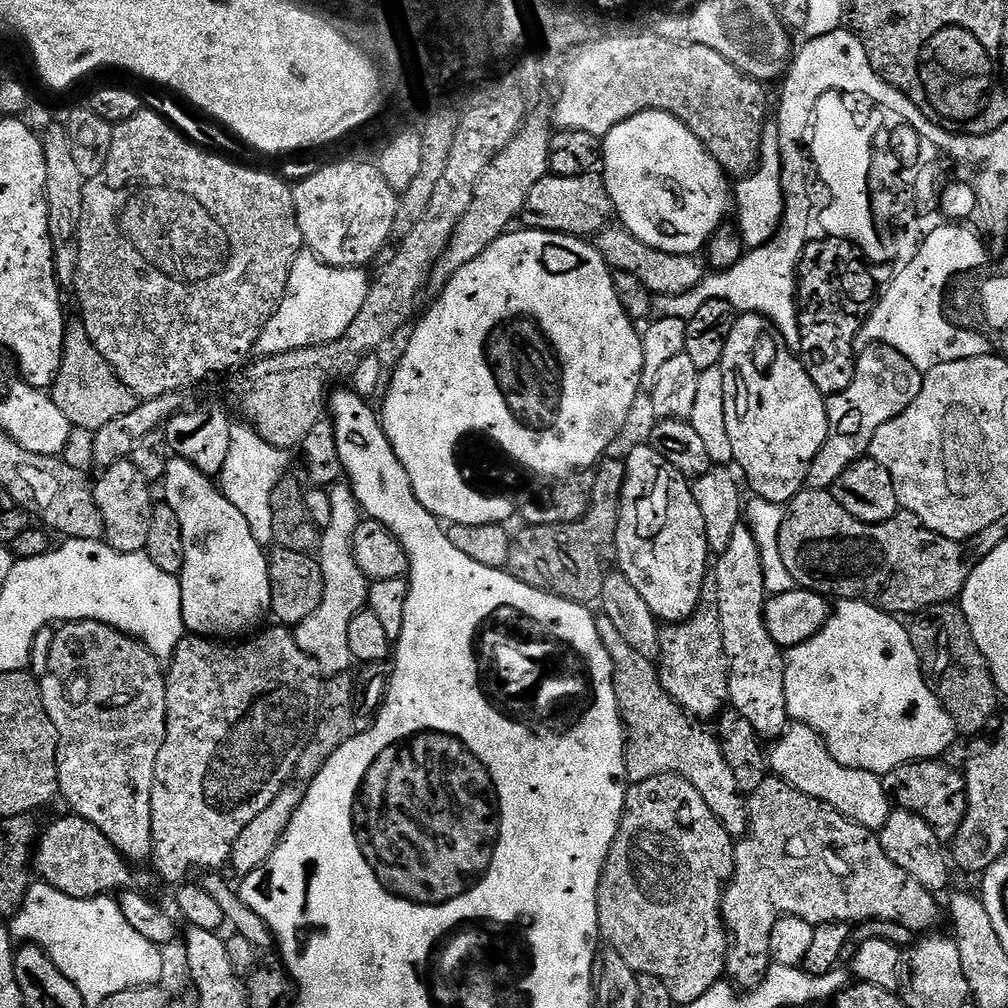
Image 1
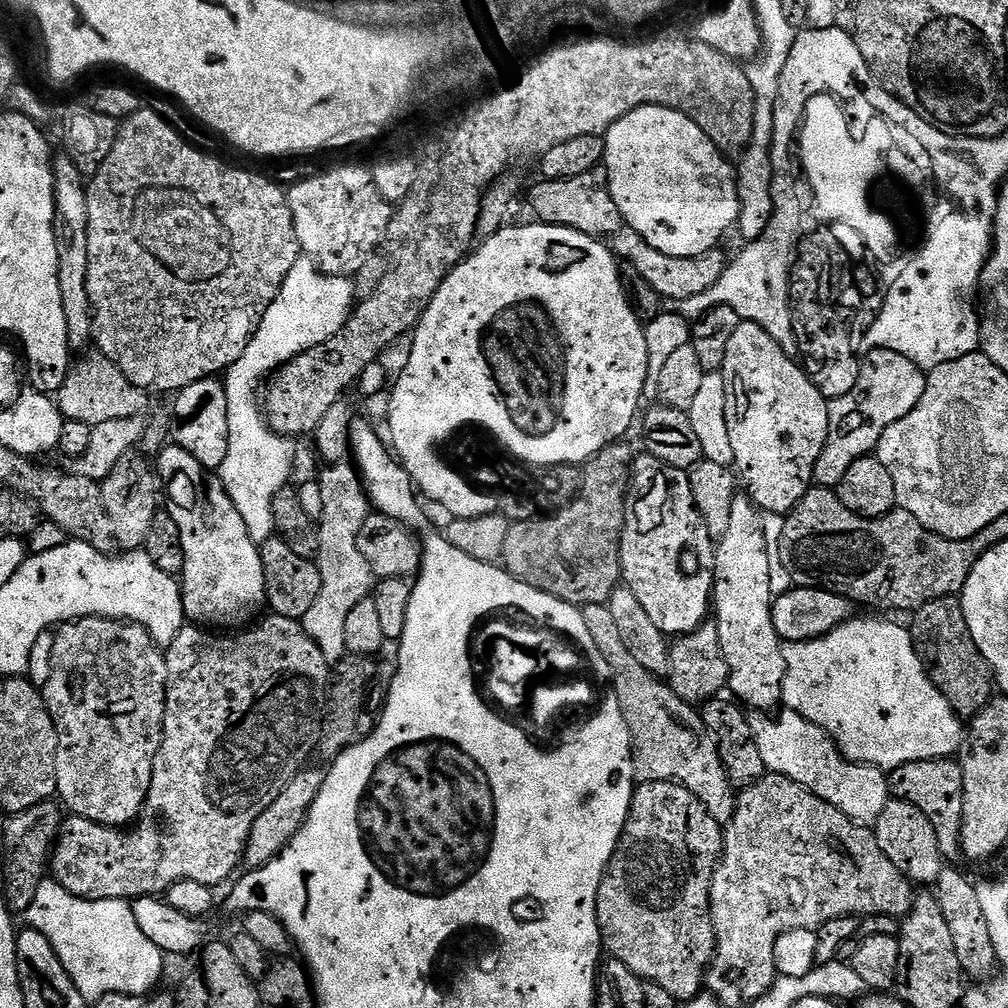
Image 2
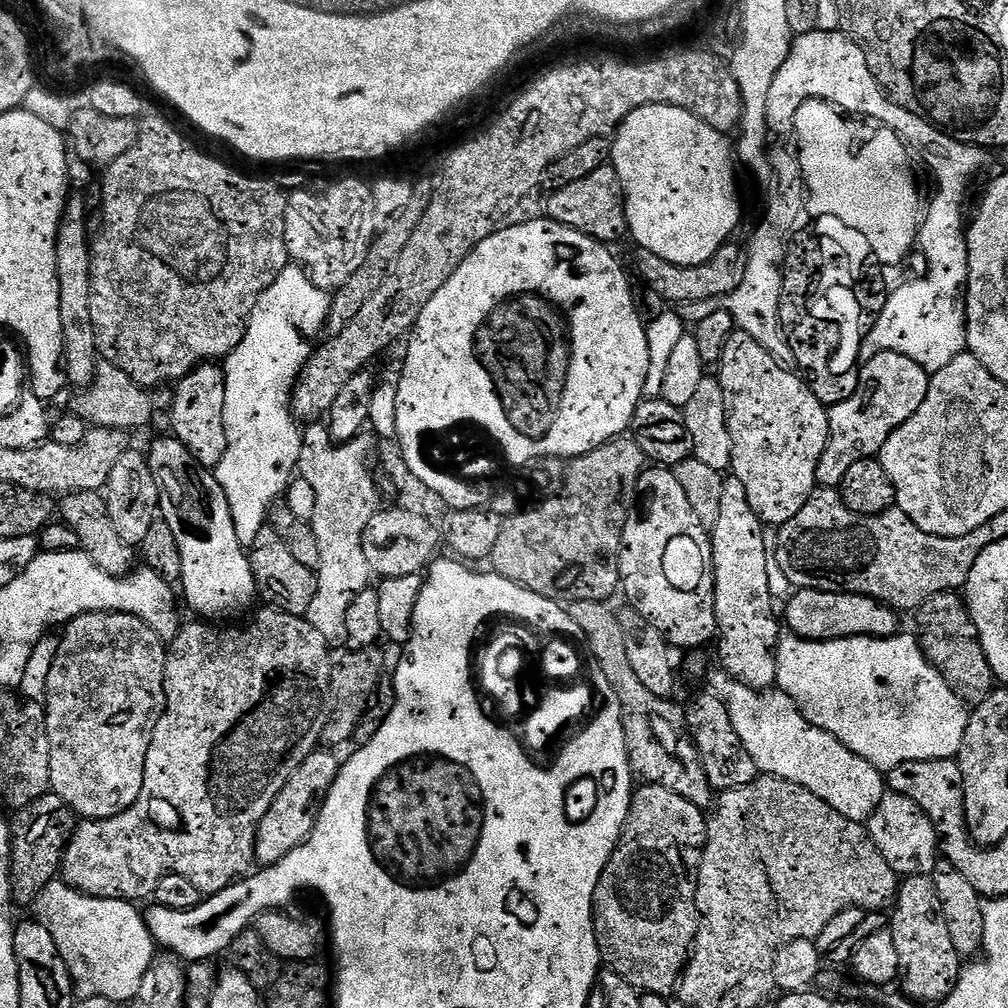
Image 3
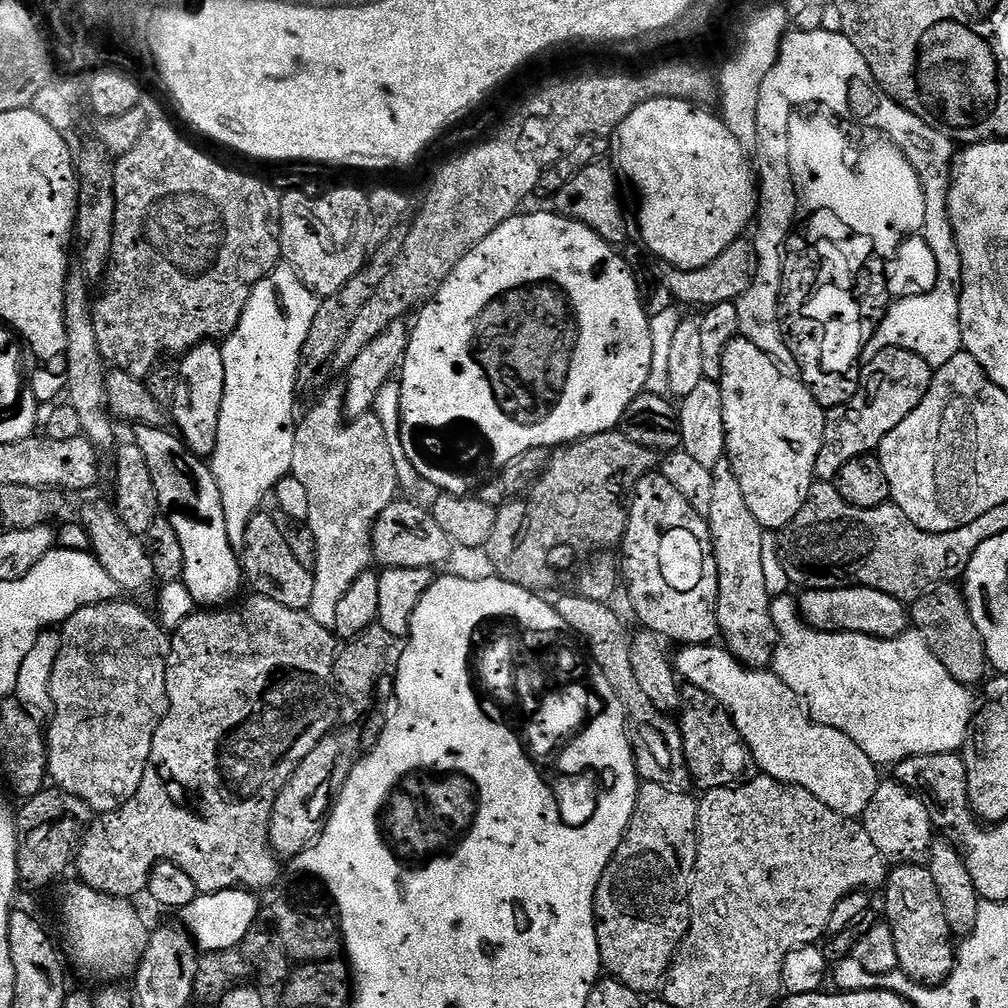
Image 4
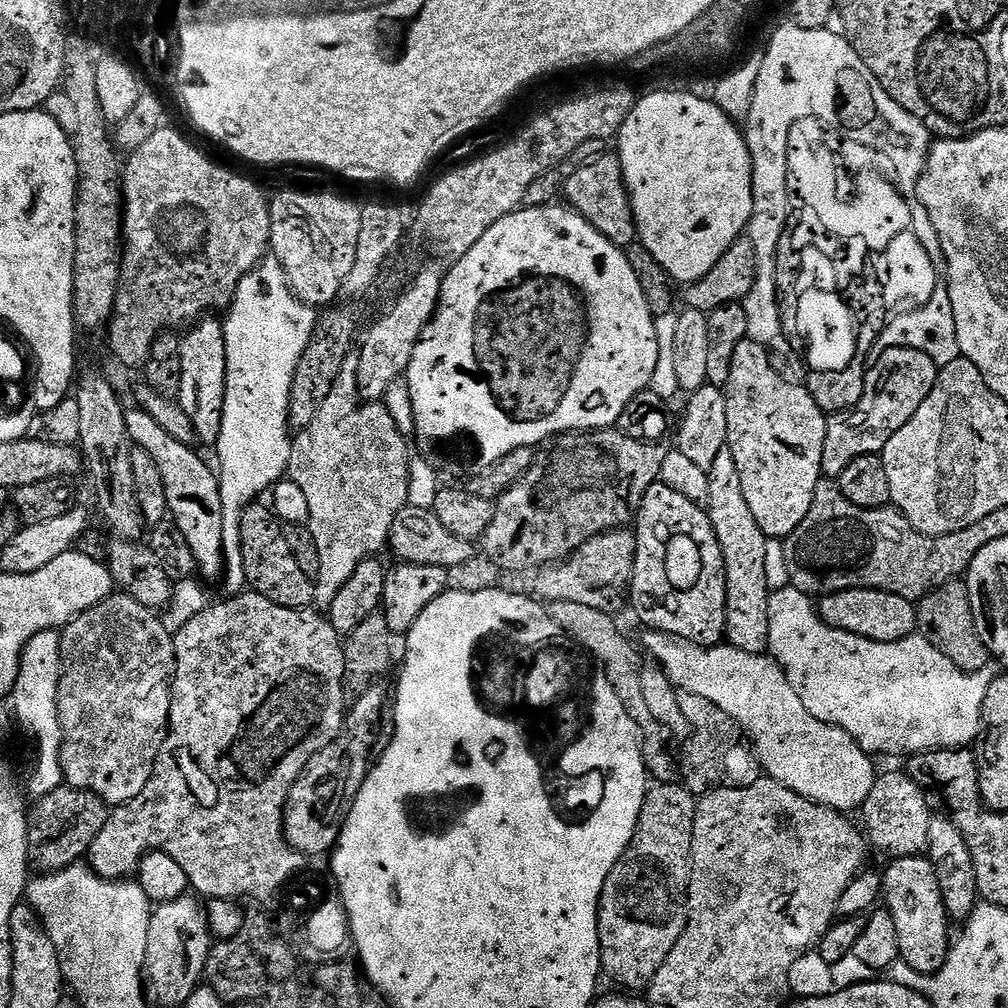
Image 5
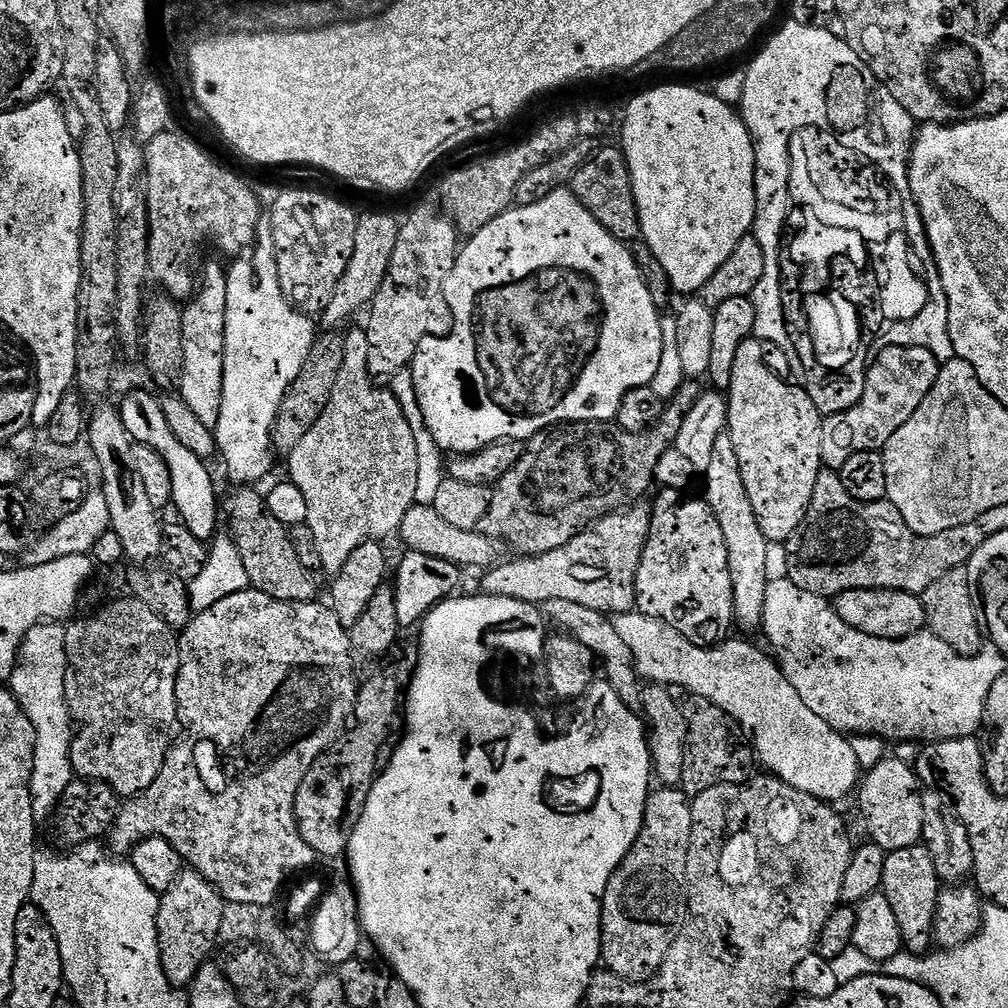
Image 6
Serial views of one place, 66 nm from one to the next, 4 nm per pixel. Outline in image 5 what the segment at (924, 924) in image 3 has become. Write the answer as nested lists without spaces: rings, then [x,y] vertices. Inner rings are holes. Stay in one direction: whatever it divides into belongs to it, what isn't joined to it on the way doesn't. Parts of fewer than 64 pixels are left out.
[[[927,855],[907,856],[901,860],[893,859],[889,864],[892,865],[886,870],[883,869],[882,872],[884,878],[883,895],[886,897],[886,911],[890,914],[890,918],[894,918],[894,927],[898,930],[900,959],[919,972],[936,973],[946,962],[950,949],[950,939],[948,940],[950,917],[942,898],[942,886],[938,886],[938,874]]]

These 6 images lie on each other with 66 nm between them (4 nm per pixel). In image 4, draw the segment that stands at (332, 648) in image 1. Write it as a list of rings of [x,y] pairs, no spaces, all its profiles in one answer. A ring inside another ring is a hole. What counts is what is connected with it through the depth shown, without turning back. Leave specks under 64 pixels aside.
[[[337,386],[332,388],[312,409],[308,412],[308,417],[301,419],[296,425],[296,433],[294,434],[294,458],[292,459],[291,475],[298,478],[298,482],[302,482],[302,486],[306,486],[306,494],[310,497],[310,514],[307,518],[307,526],[314,534],[314,542],[318,546],[318,562],[312,573],[314,578],[314,598],[310,598],[310,606],[306,609],[314,618],[314,622],[318,622],[318,626],[326,626],[335,629],[338,622],[338,602],[342,602],[342,598],[346,598],[346,594],[354,586],[356,579],[363,573],[369,571],[373,567],[374,557],[372,554],[372,531],[376,526],[376,519],[382,514],[382,510],[386,510],[386,506],[390,506],[398,499],[400,492],[400,474],[401,469],[396,468],[396,456],[392,453],[394,448],[393,441],[386,438],[386,430],[382,428],[382,422],[374,414],[367,416],[357,416],[349,419],[346,423],[344,415],[344,389]]]

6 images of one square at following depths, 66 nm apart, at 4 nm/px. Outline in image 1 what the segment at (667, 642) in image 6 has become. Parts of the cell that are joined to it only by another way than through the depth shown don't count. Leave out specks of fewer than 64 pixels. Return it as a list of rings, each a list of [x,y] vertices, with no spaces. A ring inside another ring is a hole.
[[[793,723],[785,728],[784,735],[779,737],[771,748],[770,768],[775,775],[790,786],[802,790],[802,794],[826,802],[831,808],[853,820],[855,824],[878,830],[894,811],[894,805],[884,789],[884,781],[877,773],[854,770],[850,766],[839,764],[828,753],[823,740],[804,724]]]

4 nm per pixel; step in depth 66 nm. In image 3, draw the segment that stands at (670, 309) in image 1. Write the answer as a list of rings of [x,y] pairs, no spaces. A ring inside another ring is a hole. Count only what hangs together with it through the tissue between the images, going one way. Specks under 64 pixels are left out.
[[[787,160],[782,168],[784,177],[781,178],[780,185],[773,190],[772,197],[768,200],[768,209],[764,212],[764,221],[757,226],[752,241],[746,244],[747,266],[742,282],[730,295],[681,304],[678,313],[687,325],[695,326],[700,324],[707,315],[716,314],[719,310],[726,309],[736,321],[739,331],[750,334],[781,364],[792,366],[796,364],[796,358],[790,346],[785,342],[780,323],[782,299],[778,297],[778,290],[780,290],[778,266],[780,266],[780,260],[784,254],[784,245],[786,245],[789,236],[792,236],[792,233],[799,227],[799,223],[802,222],[803,207],[799,202],[793,163]]]

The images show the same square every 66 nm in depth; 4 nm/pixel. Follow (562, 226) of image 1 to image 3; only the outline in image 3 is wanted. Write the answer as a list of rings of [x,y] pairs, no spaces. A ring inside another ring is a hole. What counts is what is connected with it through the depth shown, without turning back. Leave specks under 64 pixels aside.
[[[605,166],[594,170],[594,174],[586,174],[586,178],[570,182],[570,186],[557,188],[551,195],[546,213],[549,221],[578,230],[605,246],[616,246],[623,236],[629,235],[624,197],[620,191],[620,180],[616,176],[615,168]]]

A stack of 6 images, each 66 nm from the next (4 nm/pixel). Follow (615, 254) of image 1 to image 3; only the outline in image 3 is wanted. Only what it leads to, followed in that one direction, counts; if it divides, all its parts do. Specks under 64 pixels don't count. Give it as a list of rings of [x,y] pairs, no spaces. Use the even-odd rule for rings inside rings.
[[[736,242],[723,244],[710,258],[710,262],[698,266],[678,266],[658,258],[653,252],[641,251],[640,268],[648,279],[648,284],[664,300],[673,300],[676,306],[686,303],[701,302],[703,299],[718,298],[730,295],[746,274],[747,258],[745,249],[736,245]]]

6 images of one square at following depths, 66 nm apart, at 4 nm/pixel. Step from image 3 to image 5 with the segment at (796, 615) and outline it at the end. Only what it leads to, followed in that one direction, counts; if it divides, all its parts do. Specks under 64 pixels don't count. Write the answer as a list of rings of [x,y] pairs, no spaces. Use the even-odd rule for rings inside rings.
[[[847,588],[841,592],[831,592],[818,600],[820,616],[828,624],[874,642],[898,642],[913,635],[918,628],[916,610],[917,605],[913,601],[873,588]]]

